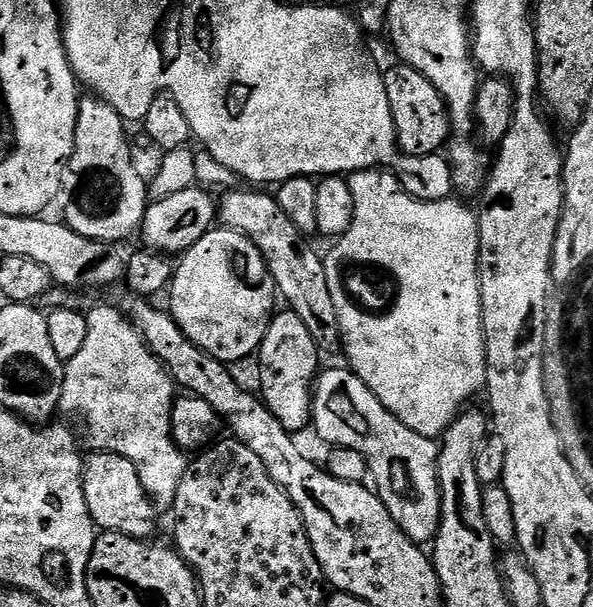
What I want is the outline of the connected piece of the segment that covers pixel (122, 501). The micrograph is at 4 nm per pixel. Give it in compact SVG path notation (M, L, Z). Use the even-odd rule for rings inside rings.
M88 452L83 458L83 490L85 503L89 503L89 515L100 530L109 533L124 533L126 537L140 539L151 539L156 536L154 534L156 507L148 497L145 487L141 487L141 475L137 475L137 467L133 467L129 459L116 453Z

